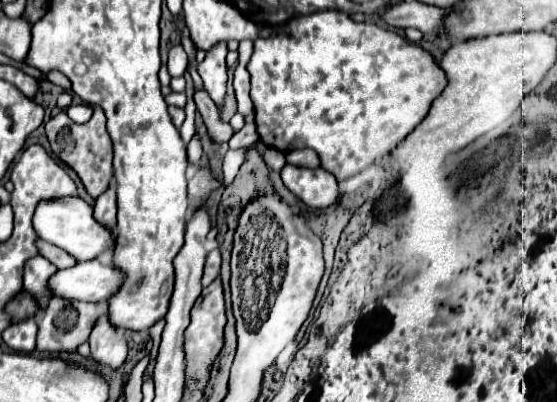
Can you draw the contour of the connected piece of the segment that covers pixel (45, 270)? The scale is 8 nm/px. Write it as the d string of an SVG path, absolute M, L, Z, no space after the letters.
M42 255L32 257L24 265L24 289L28 289L36 297L42 297L38 301L46 301L46 281L54 271L56 267Z

